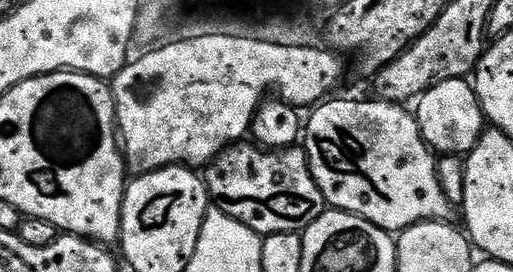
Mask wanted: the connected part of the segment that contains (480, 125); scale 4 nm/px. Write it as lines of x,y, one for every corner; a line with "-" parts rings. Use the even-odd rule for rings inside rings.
467,79
438,82
414,104
418,130
428,147
437,154
463,157
473,152
486,131
486,117
475,87

